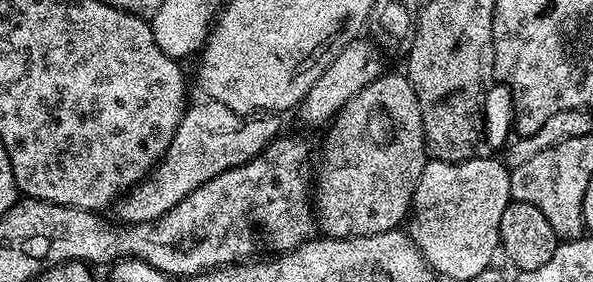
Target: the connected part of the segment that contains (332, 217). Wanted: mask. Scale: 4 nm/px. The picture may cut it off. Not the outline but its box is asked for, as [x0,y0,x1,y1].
[313,74,429,240]

